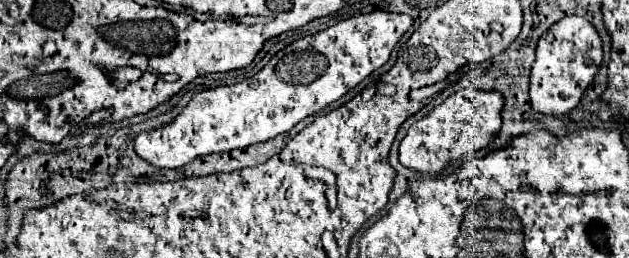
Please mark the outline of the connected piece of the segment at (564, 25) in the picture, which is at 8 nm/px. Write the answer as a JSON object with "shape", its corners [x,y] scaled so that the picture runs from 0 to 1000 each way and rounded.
{"shape":[[[895,66],[854,167],[854,229],[844,267],[844,415],[870,446],[898,446],[917,415],[927,353],[959,244],[959,167],[949,112],[930,66]]]}

